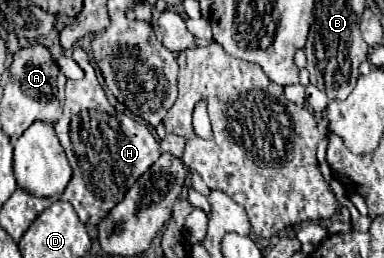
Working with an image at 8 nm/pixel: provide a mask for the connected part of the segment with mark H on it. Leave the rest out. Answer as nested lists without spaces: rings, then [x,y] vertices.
[[[74,47],[72,59],[86,73],[82,81],[66,81],[64,115],[54,125],[56,135],[68,155],[74,169],[68,187],[62,193],[62,201],[68,201],[82,223],[94,229],[106,213],[124,199],[134,181],[160,157],[160,141],[154,137],[146,123],[136,121],[130,113],[116,111],[98,83],[90,57],[82,47]]]

